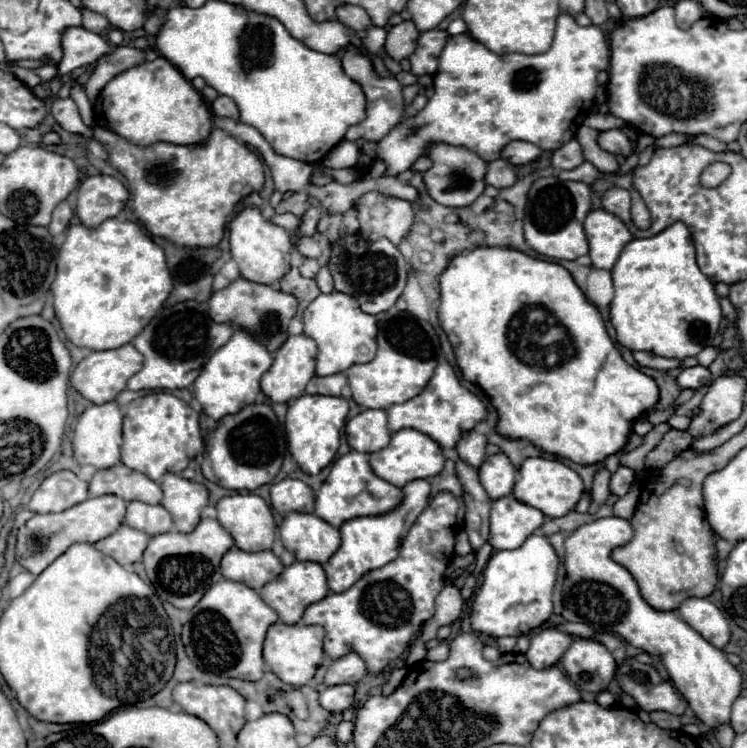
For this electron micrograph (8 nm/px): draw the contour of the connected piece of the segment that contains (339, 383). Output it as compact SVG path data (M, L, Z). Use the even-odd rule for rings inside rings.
M334 374L334 376L314 376L308 382L306 394L322 394L322 396L342 396L342 388L348 384L348 378L344 374Z

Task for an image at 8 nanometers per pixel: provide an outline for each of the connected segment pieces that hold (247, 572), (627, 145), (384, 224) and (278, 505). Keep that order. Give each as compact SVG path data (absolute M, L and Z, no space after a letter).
M234 546L222 558L224 578L246 584L254 590L260 590L270 580L276 580L282 574L282 568L282 562L270 550L242 552Z
M614 128L614 130L606 130L606 132L600 132L598 136L598 144L602 150L614 154L614 156L630 156L634 152L634 144L632 140L626 136L624 130L620 128Z
M372 190L366 192L358 202L358 234L364 234L368 242L378 240L378 236L386 236L394 246L402 246L404 238L412 232L414 228L414 204L410 200L398 198L386 190Z
M286 478L286 480L272 484L270 500L272 500L272 506L282 516L290 512L312 512L314 510L314 494L310 486L306 486L302 480Z

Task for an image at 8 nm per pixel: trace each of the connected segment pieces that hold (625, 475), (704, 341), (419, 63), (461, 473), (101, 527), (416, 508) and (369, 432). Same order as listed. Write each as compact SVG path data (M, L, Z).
M620 466L614 474L612 474L612 480L610 480L610 492L612 494L618 494L618 496L626 496L632 482L636 478L636 472L628 466Z
M674 222L656 236L634 238L632 242L628 242L612 268L612 280L614 300L610 304L610 322L614 324L618 342L622 346L682 360L688 356L696 356L702 348L712 344L722 318L722 310L712 280L704 276L696 264L694 242L686 224Z
M434 28L434 30L420 34L418 46L416 46L414 54L408 58L412 64L412 72L416 76L434 74L438 70L438 56L440 56L442 48L446 46L448 38L450 38L450 34L440 28Z
M460 456L454 458L456 464L456 476L464 490L464 504L466 504L466 522L464 528L468 532L470 544L474 550L478 550L488 540L488 518L490 518L490 496L486 496L486 490L482 488L478 480L478 470L470 468Z
M106 494L98 498L90 498L80 502L58 514L34 514L24 526L18 528L18 544L16 544L16 560L30 574L38 576L44 568L48 568L58 556L62 556L72 544L88 542L94 544L110 534L114 534L124 520L126 500Z
M412 480L404 486L404 502L390 514L354 518L342 524L342 546L324 566L328 586L332 592L346 592L346 588L358 582L366 572L382 568L382 564L388 564L390 560L394 560L394 556L398 556L398 544L402 544L402 540L406 538L410 524L414 524L414 520L426 510L426 504L430 502L430 490L432 488L428 480Z
M364 410L346 424L346 438L356 452L378 452L390 442L386 410Z

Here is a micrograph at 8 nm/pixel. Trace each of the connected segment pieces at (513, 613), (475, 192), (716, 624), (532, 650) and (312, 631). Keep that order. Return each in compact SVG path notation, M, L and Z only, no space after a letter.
M532 534L516 550L492 554L484 570L484 582L472 602L472 628L494 638L518 636L538 628L552 616L552 592L558 578L558 566L560 560L542 534Z
M436 144L430 156L434 158L434 168L424 172L424 182L426 182L428 194L438 204L450 206L450 208L464 208L464 206L470 206L484 192L486 162L476 152L466 150L466 148L454 148L448 144Z
M688 598L678 608L678 614L690 624L704 640L716 648L724 648L730 642L730 626L724 614L708 598Z
M546 628L540 634L532 638L532 644L526 652L526 658L534 668L548 668L554 666L566 648L574 642L574 636L558 630L558 628Z
M276 622L270 626L264 640L264 660L282 682L296 688L304 686L314 678L316 668L322 664L322 658L324 658L322 640L324 640L322 626L306 626L306 624L288 626L284 622Z

